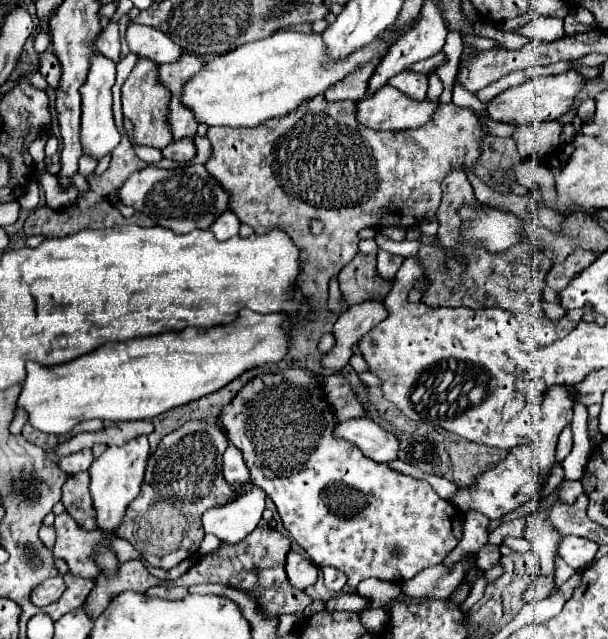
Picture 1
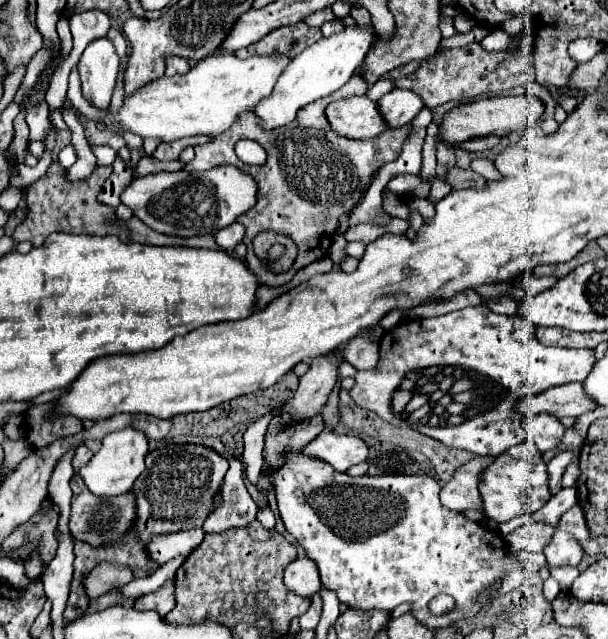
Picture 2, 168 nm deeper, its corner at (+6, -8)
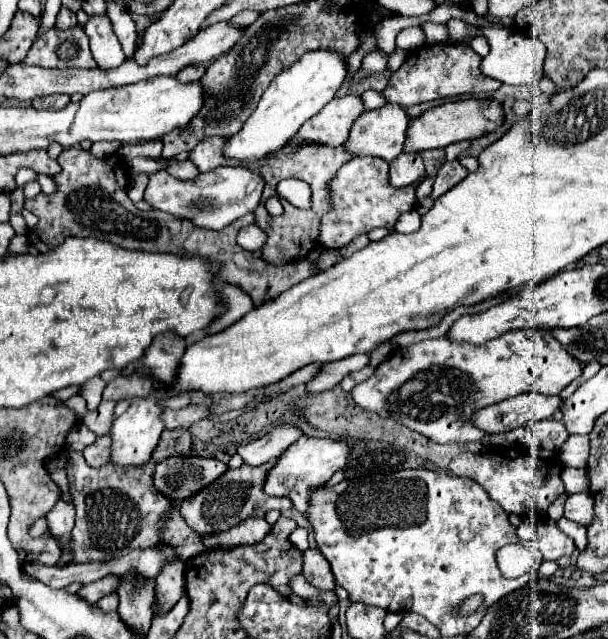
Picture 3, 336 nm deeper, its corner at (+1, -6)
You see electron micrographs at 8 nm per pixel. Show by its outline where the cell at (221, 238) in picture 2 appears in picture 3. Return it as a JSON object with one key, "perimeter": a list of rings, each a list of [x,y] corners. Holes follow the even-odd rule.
{"perimeter":[[[255,224],[251,226],[245,226],[239,230],[237,234],[237,242],[243,250],[249,250],[249,252],[255,252],[255,250],[261,250],[261,246],[265,244],[265,232],[261,228],[257,228]]]}

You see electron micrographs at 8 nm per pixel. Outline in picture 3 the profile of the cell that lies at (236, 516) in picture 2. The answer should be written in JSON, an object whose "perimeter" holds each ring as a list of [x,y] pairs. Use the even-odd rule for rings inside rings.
{"perimeter":[[[247,518],[247,522],[239,522],[239,526],[233,526],[231,530],[225,530],[223,534],[205,534],[203,544],[213,550],[219,546],[239,546],[239,544],[255,544],[263,540],[269,532],[269,524],[263,518]]]}

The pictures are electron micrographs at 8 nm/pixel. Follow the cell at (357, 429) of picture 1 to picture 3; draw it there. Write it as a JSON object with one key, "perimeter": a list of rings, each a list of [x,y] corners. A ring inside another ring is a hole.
{"perimeter":[[[301,436],[297,442],[293,442],[279,462],[269,470],[267,480],[265,480],[265,492],[269,496],[285,496],[293,502],[293,506],[303,514],[307,508],[309,500],[309,490],[313,486],[325,484],[337,470],[345,468],[349,458],[349,444],[341,440],[331,440],[331,438],[311,438],[311,436]]]}

